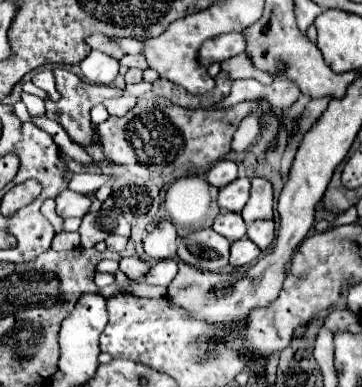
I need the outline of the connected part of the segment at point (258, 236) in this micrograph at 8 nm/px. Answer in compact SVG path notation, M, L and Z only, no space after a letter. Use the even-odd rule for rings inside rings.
M254 221L248 227L248 239L254 241L262 251L274 241L274 221Z

